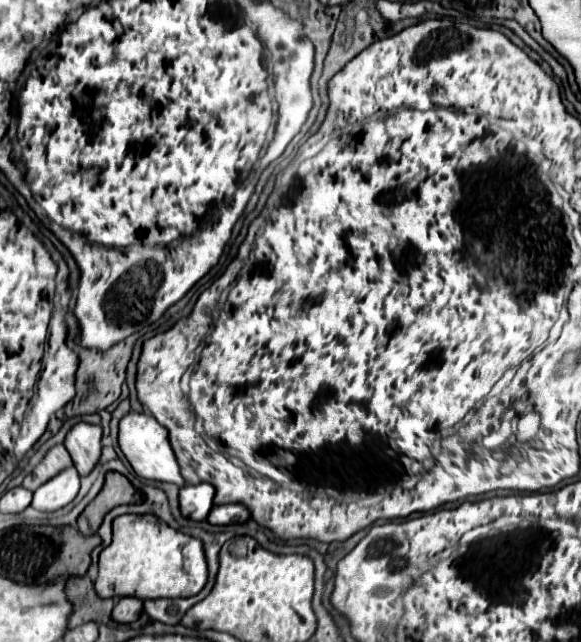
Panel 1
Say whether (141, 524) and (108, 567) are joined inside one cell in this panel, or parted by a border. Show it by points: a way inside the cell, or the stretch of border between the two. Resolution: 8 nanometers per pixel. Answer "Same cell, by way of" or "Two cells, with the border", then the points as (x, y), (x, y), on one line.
Same cell, by way of (111, 565)

